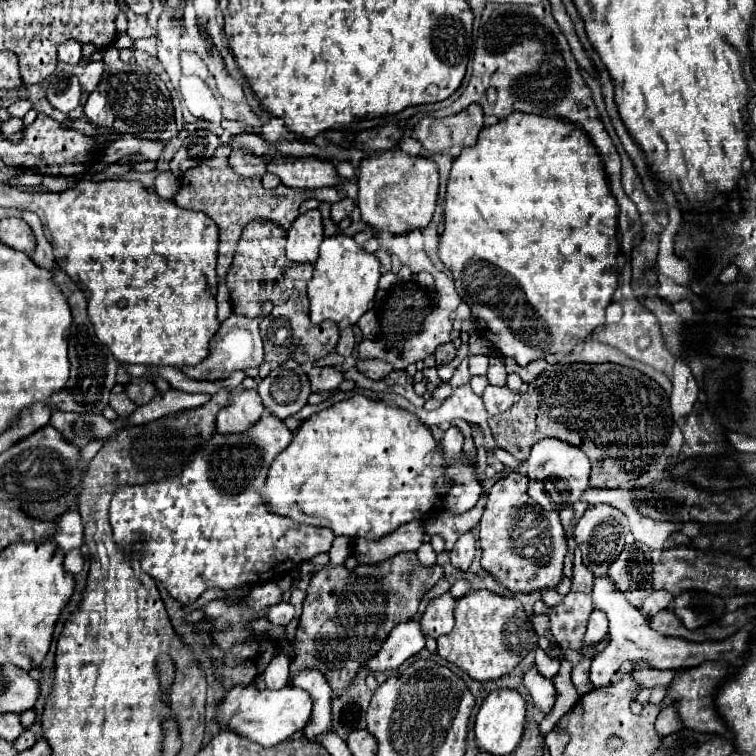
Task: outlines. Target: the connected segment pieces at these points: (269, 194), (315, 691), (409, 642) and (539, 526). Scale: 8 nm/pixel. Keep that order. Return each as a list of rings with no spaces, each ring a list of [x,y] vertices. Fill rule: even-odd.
[[[210,157],[202,161],[202,165],[188,169],[184,173],[184,179],[188,183],[182,183],[174,203],[182,209],[190,211],[202,211],[206,213],[220,229],[220,255],[218,255],[218,319],[224,321],[232,313],[230,305],[230,291],[226,287],[226,273],[232,265],[234,253],[236,253],[236,243],[240,241],[242,229],[250,221],[274,221],[278,227],[290,227],[292,221],[298,217],[298,207],[300,203],[310,195],[310,191],[300,191],[292,189],[286,185],[278,185],[276,189],[264,189],[258,177],[244,179],[240,175],[234,175],[228,159],[226,157]],[[202,179],[202,181],[200,181]]]
[[[304,669],[302,673],[296,673],[290,677],[290,685],[306,689],[312,699],[314,699],[314,713],[312,713],[312,723],[306,727],[304,735],[314,739],[320,733],[330,731],[330,697],[332,689],[326,681],[326,677],[318,669]]]
[[[416,619],[400,623],[392,629],[382,649],[366,663],[366,667],[374,673],[398,669],[408,657],[422,651],[424,645],[426,645],[426,637]]]
[[[510,471],[506,477],[498,479],[498,481],[494,483],[494,487],[490,489],[490,493],[488,493],[488,505],[486,505],[484,515],[482,515],[482,521],[480,521],[480,549],[482,549],[482,559],[480,559],[480,563],[482,563],[482,569],[488,571],[502,587],[506,587],[506,589],[512,591],[512,593],[534,593],[534,591],[542,591],[542,589],[556,589],[556,587],[560,585],[562,577],[564,577],[562,567],[564,567],[564,557],[566,557],[566,551],[568,551],[568,543],[566,543],[564,527],[562,527],[562,523],[560,523],[560,519],[558,519],[558,511],[546,511],[546,509],[542,509],[540,505],[536,505],[536,503],[530,499],[530,495],[526,493],[526,489],[528,489],[528,477],[526,477],[526,475],[520,475],[520,473]]]

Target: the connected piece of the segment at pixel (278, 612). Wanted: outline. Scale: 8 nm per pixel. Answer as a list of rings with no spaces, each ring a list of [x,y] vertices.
[[[280,601],[278,605],[270,607],[264,617],[266,617],[272,625],[282,625],[282,627],[286,627],[286,625],[294,619],[294,607],[292,607],[290,603]]]

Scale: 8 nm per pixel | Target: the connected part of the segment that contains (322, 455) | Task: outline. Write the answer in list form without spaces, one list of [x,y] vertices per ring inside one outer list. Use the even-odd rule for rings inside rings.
[[[354,395],[352,399],[340,401],[320,413],[314,413],[310,419],[306,419],[300,429],[294,433],[292,443],[286,447],[286,451],[282,451],[278,455],[278,459],[272,463],[268,479],[266,479],[266,489],[264,489],[264,503],[278,515],[290,517],[298,523],[306,523],[306,525],[316,525],[316,527],[328,527],[334,531],[334,535],[344,535],[344,537],[364,537],[364,539],[382,539],[390,533],[394,533],[394,529],[398,529],[404,523],[410,521],[422,521],[430,509],[436,511],[442,507],[442,497],[446,497],[452,481],[448,477],[444,477],[444,469],[446,469],[446,459],[442,453],[442,447],[434,441],[430,429],[426,425],[422,425],[422,421],[418,421],[418,417],[414,417],[414,413],[398,409],[398,407],[390,407],[382,401],[372,401],[366,395]]]

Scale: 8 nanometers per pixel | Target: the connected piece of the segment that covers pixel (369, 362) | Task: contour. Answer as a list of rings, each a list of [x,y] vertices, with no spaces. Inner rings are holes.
[[[366,359],[366,361],[358,361],[358,363],[356,363],[356,369],[358,369],[362,375],[366,375],[368,379],[378,381],[378,379],[386,377],[386,375],[392,371],[392,365],[386,363],[386,361],[382,361],[382,359]]]

